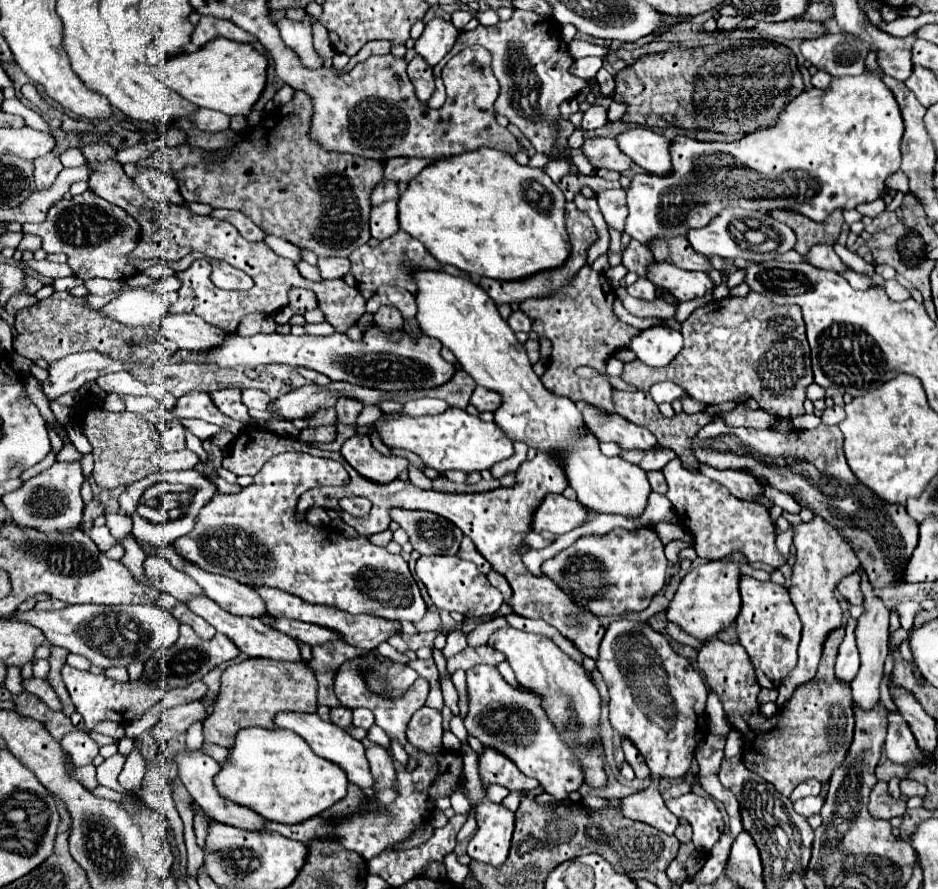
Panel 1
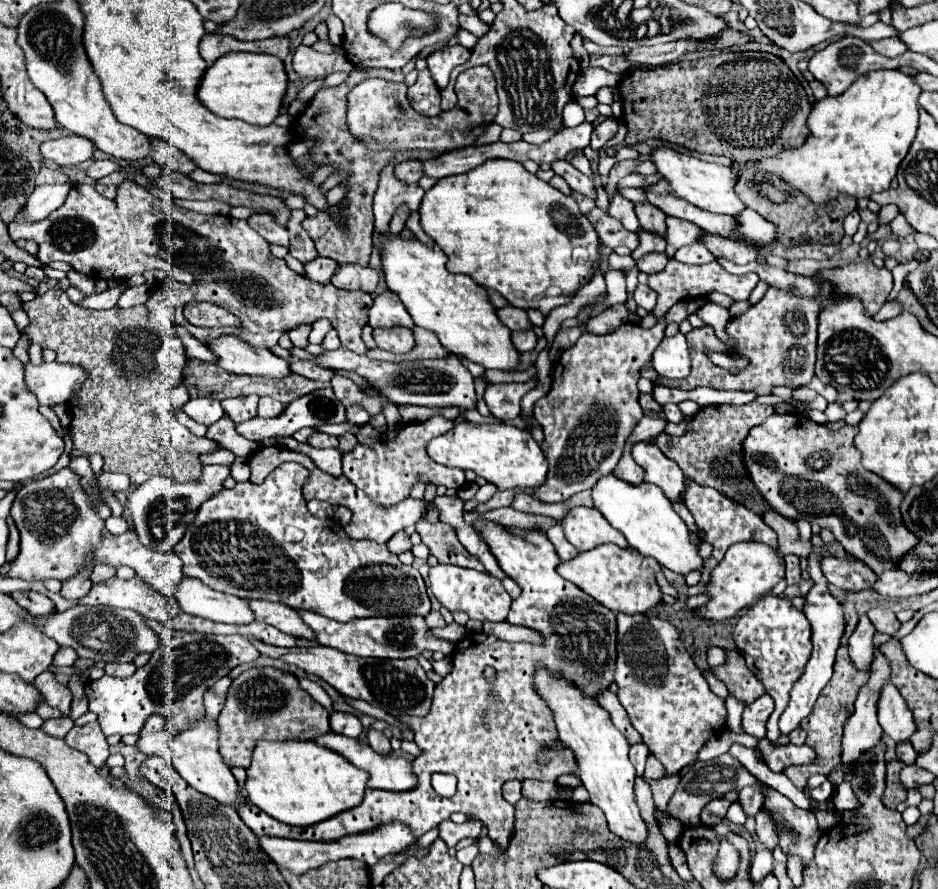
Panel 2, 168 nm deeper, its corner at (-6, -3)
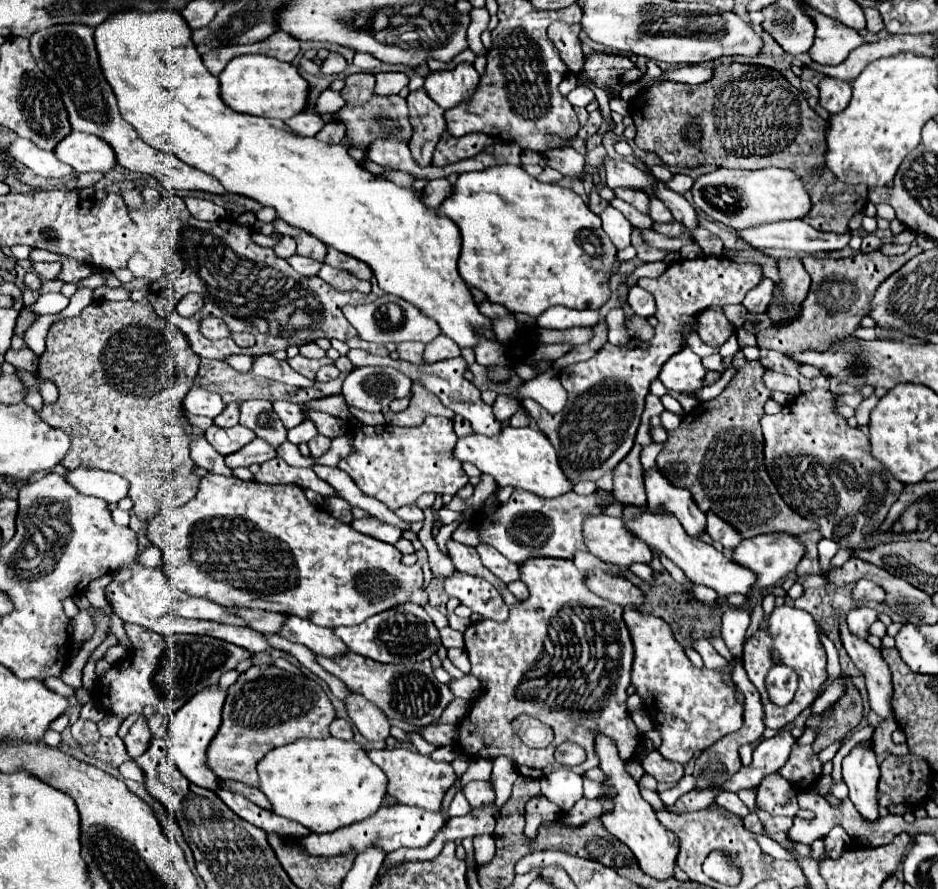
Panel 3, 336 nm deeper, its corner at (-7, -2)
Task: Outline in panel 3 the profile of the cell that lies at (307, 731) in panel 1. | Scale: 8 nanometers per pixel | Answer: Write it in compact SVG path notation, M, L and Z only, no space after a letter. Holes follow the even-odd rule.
M405 747L381 749L381 751L373 749L373 751L369 751L369 757L389 777L387 793L393 795L395 799L399 799L399 803L403 803L403 805L415 805L415 807L421 807L421 809L427 809L427 811L439 811L445 793L457 781L457 775L455 775L451 763L433 761L427 755L421 755L421 753L405 749Z

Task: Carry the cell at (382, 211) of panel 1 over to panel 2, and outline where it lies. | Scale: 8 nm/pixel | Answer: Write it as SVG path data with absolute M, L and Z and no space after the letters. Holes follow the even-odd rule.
M392 166L382 170L378 192L374 196L374 230L386 232L394 212L400 206L408 206L410 214L414 214L420 206L422 196L424 190L418 184L402 184L396 180Z

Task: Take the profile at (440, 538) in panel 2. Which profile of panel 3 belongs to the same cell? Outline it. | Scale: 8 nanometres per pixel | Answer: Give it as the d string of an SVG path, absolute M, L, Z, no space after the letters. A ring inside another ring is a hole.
M449 539L447 541L447 549L449 549L451 561L453 561L453 565L455 565L457 571L483 577L485 581L489 581L503 595L503 601L507 605L519 605L519 599L509 593L507 585L499 577L495 577L487 567L483 567L483 563L481 563L481 559L479 559L479 555L477 555L477 551L473 547L467 547L467 545L461 545L461 543Z

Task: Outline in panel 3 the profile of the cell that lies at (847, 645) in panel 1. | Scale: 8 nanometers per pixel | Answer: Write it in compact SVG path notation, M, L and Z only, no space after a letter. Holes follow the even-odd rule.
M855 607L847 613L847 625L851 629L853 635L861 637L861 639L867 639L867 629L873 621L877 621L877 611L871 609L871 607Z

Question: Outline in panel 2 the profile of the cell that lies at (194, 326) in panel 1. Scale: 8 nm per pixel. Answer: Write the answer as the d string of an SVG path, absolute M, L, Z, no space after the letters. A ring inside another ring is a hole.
M226 334L210 340L208 350L216 354L218 366L232 374L250 374L250 376L270 376L282 378L290 372L288 362L274 356L270 350L260 346L250 346L240 336Z

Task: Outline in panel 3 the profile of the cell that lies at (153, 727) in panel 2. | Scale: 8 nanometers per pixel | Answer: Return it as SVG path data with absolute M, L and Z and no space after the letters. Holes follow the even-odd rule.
M139 717L139 719L131 725L129 733L123 737L127 755L129 755L131 759L139 757L139 755L149 747L149 741L151 741L151 733L149 733L149 727L147 727L147 723L145 723L143 717Z

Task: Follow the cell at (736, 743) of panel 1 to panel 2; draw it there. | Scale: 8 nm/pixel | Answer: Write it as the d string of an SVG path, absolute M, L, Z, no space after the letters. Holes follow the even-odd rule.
M728 696L726 710L728 710L728 730L734 734L744 734L744 730L742 730L742 710L744 710L742 702Z

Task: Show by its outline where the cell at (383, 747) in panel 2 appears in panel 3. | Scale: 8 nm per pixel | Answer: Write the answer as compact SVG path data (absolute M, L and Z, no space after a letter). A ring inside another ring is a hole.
M349 693L345 697L345 709L351 717L351 721L355 723L357 731L367 739L367 741L381 741L389 737L389 721L383 715L383 711L379 711L379 707L375 703L371 703L369 699L365 699L359 693Z

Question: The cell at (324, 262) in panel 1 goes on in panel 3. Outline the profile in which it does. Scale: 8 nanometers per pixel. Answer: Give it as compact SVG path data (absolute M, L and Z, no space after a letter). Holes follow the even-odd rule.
M291 255L289 259L287 259L287 263L295 269L295 271L299 271L301 275L307 275L307 277L313 277L313 275L317 275L317 271L321 269L321 265L323 263L317 263L317 261L313 261L313 259L307 259L307 257L303 257L303 255Z

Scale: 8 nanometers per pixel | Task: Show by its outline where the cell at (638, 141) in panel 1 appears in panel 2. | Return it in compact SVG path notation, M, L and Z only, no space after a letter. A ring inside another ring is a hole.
M660 146L660 148L654 148L652 154L650 154L650 160L654 162L654 166L658 168L658 174L670 184L670 188L674 190L674 194L678 198L684 198L686 202L702 208L702 210L708 210L708 212L714 212L714 214L738 214L744 204L742 200L736 196L734 192L734 184L736 184L736 178L730 170L730 166L720 166L720 164L710 164L710 162L702 162L698 158L692 158L692 156L686 156L682 152L676 152L668 146Z

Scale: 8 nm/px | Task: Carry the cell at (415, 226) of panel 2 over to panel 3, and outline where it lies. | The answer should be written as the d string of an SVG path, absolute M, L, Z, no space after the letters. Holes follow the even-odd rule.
M433 179L423 191L423 201L429 207L439 207L453 193L453 185L447 179Z

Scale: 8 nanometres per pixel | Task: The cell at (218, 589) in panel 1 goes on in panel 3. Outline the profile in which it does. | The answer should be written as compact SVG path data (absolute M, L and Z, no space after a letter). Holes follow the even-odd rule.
M287 615L287 621L279 635L293 643L309 647L315 655L321 657L341 657L347 653L347 645L341 639L337 639L333 629L313 625L309 619L301 619L295 615Z

